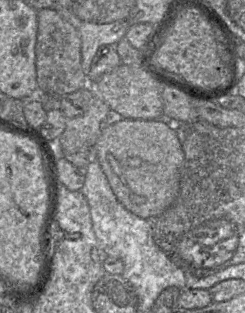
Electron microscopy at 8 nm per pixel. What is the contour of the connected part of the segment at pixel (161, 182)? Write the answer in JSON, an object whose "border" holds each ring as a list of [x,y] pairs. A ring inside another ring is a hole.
{"border":[[[122,119],[106,126],[95,145],[97,159],[118,201],[133,214],[154,220],[176,200],[184,152],[176,130],[160,120]]]}

